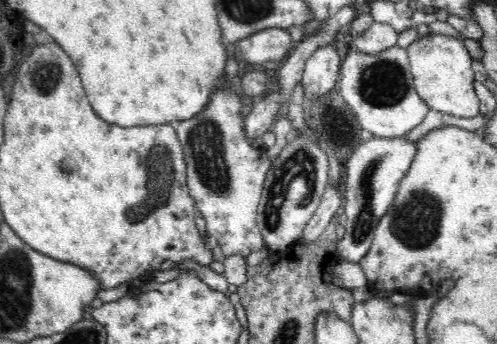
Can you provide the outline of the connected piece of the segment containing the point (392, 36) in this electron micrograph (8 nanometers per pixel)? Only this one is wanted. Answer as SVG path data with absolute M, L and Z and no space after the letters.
M374 21L368 31L354 34L352 47L368 56L369 60L375 58L380 51L386 51L398 43L398 32L386 23Z

